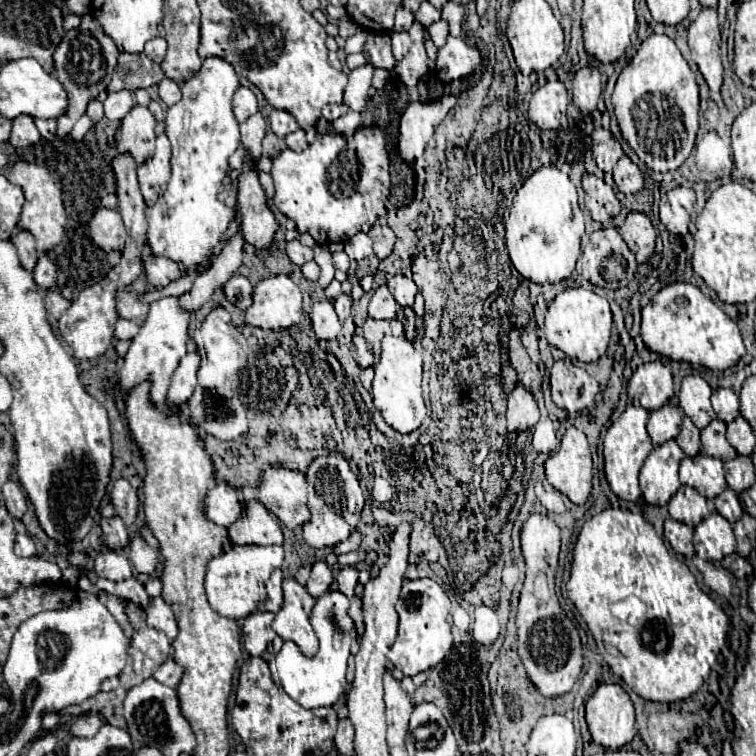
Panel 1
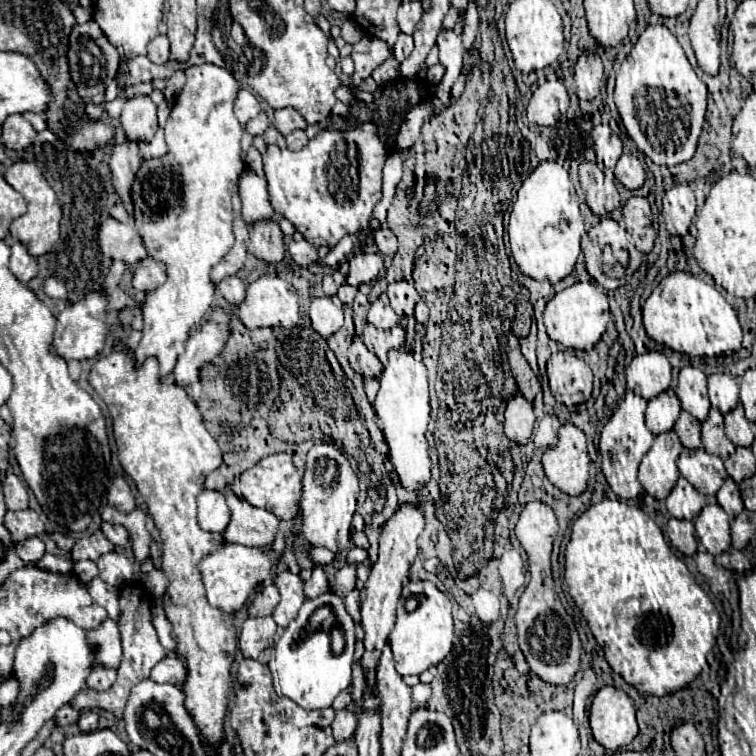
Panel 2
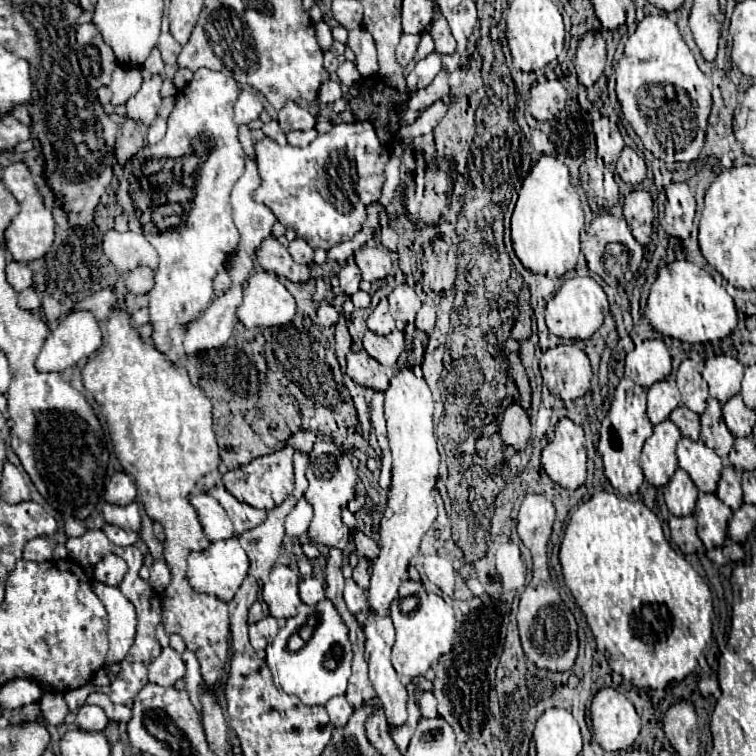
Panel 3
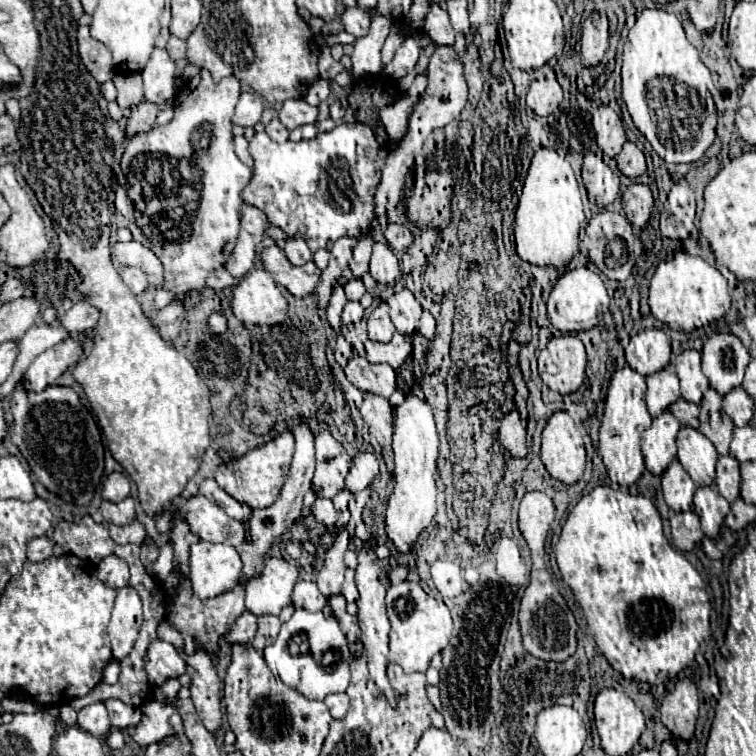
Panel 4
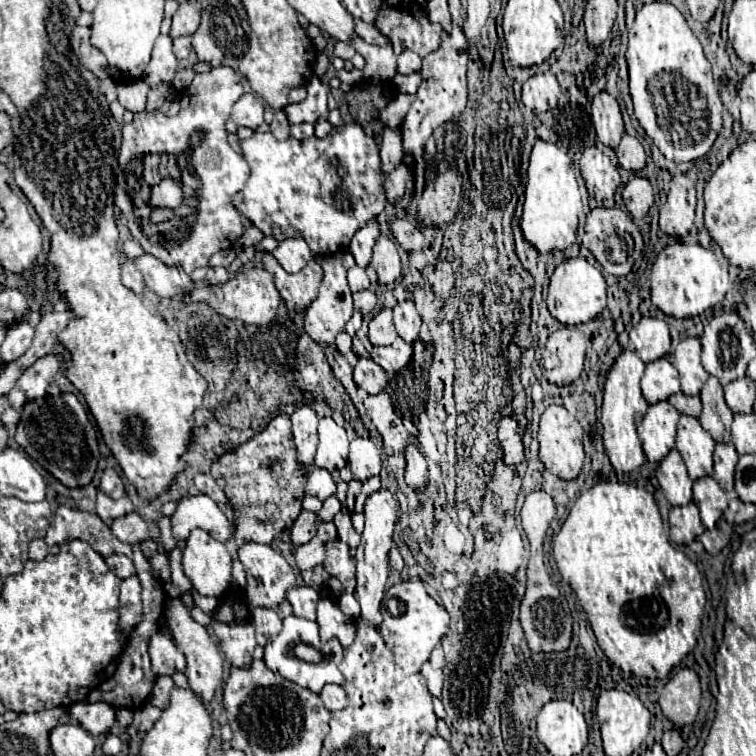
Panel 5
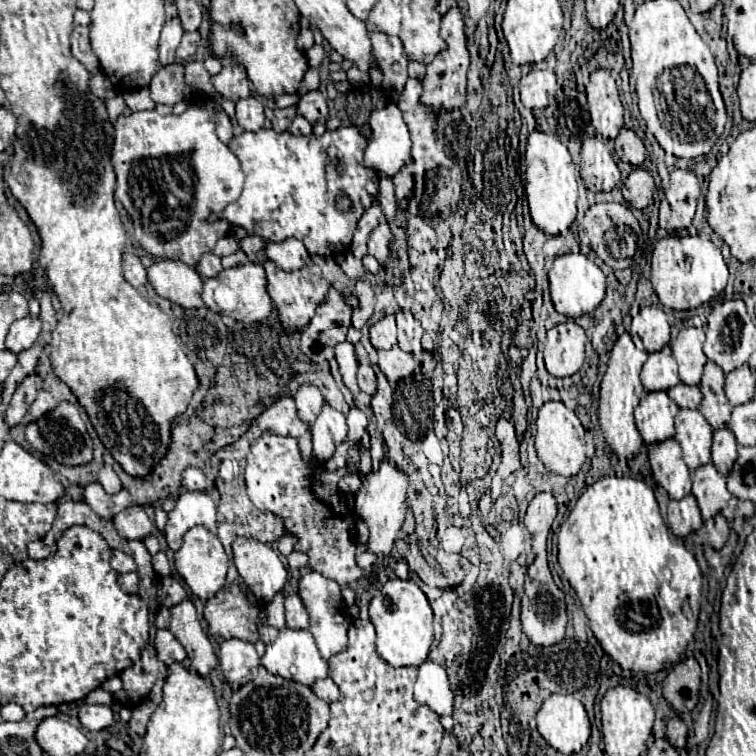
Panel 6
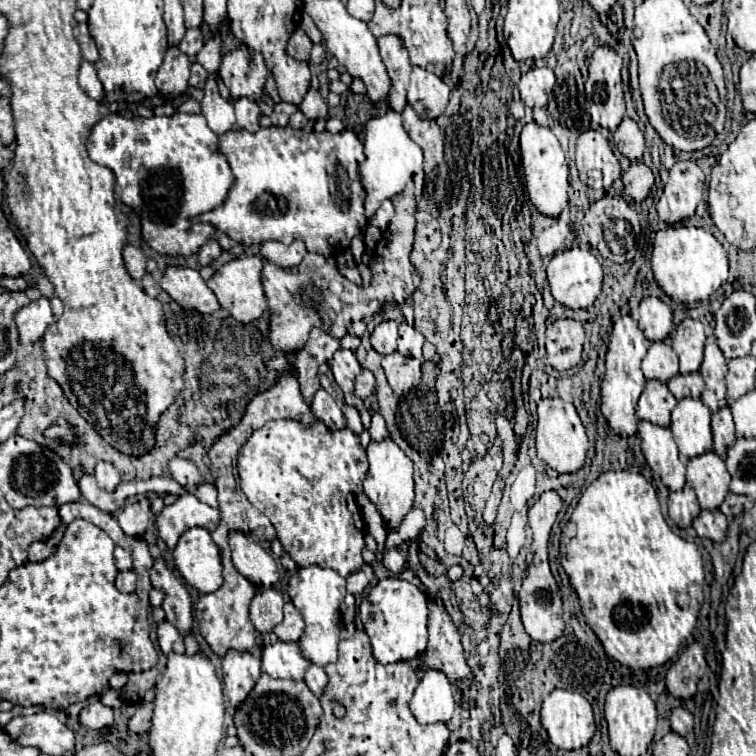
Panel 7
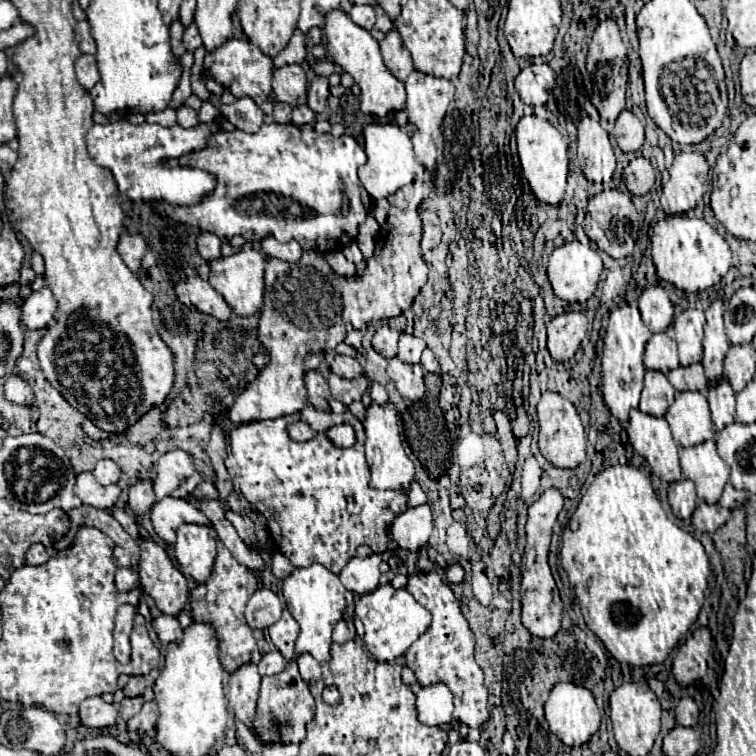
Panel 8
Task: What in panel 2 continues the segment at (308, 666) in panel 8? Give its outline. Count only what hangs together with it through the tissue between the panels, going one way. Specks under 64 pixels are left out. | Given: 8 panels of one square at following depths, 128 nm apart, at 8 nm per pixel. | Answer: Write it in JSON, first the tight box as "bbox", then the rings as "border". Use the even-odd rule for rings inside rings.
{"bbox":[332,708,358,740],"border":[[[348,708],[338,710],[338,712],[336,712],[336,718],[334,718],[334,722],[332,722],[334,738],[336,738],[336,740],[346,740],[346,738],[350,738],[350,736],[354,734],[356,726],[358,726],[358,720],[356,720],[356,716],[354,716]]]}

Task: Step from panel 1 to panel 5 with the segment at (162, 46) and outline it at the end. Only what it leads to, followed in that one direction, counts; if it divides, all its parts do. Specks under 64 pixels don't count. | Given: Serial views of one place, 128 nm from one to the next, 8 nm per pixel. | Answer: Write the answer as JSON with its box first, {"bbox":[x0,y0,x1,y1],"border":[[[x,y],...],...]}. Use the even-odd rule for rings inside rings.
{"bbox":[174,36,192,60],"border":[[[180,36],[180,38],[174,38],[174,54],[178,60],[184,60],[188,58],[192,52],[192,38],[190,36]]]}

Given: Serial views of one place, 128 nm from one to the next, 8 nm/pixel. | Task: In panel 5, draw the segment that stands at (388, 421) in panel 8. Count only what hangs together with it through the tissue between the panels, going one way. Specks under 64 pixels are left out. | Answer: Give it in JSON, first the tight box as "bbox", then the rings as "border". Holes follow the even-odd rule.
{"bbox":[356,488,398,626],"border":[[[380,488],[374,494],[366,498],[364,504],[364,518],[366,526],[362,532],[362,542],[356,548],[356,598],[362,606],[362,618],[368,620],[372,626],[380,626],[382,614],[380,614],[380,602],[384,598],[384,588],[388,580],[388,552],[394,546],[392,534],[394,534],[394,524],[398,520],[398,502],[396,496],[388,488]]]}

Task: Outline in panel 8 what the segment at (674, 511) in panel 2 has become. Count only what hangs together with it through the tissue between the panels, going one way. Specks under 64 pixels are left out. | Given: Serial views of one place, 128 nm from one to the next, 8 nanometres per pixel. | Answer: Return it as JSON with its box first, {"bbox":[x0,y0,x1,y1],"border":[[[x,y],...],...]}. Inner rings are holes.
{"bbox":[626,408,682,482],"border":[[[632,408],[626,432],[630,444],[640,456],[646,458],[654,474],[666,482],[676,482],[682,478],[678,464],[678,444],[674,442],[664,418],[656,418]]]}

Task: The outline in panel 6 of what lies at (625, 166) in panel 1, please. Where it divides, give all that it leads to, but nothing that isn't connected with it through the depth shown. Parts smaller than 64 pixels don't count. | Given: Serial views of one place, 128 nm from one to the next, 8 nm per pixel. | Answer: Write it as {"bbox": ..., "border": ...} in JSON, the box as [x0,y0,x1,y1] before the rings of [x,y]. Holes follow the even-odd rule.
{"bbox":[616,128,646,166],"border":[[[622,128],[622,132],[616,138],[616,156],[622,162],[628,162],[632,166],[642,166],[646,158],[646,148],[644,148],[642,138],[636,132]]]}

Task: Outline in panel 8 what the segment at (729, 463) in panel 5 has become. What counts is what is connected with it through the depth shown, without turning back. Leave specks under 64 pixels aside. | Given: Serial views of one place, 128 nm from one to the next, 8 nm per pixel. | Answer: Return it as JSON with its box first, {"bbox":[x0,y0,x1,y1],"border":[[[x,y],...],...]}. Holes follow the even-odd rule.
{"bbox":[708,378,736,430],"border":[[[726,378],[710,382],[708,404],[712,410],[712,420],[714,420],[716,430],[722,430],[726,424],[734,422],[734,416],[736,416],[734,400],[736,400],[736,394]]]}

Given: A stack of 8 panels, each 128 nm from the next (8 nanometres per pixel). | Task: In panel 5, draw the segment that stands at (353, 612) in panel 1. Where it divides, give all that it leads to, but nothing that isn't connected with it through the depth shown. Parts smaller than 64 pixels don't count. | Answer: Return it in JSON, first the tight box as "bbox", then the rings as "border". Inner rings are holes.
{"bbox":[322,538,356,592],"border":[[[340,538],[330,540],[324,544],[326,548],[326,560],[322,562],[324,570],[330,576],[336,576],[346,592],[354,592],[354,576],[356,576],[356,568],[350,556],[350,548],[346,542],[342,542]]]}

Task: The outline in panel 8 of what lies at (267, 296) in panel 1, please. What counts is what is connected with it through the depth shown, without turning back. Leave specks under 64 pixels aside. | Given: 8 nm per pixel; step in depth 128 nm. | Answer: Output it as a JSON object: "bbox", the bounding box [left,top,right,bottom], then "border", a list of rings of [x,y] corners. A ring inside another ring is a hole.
{"bbox":[208,248,264,316],"border":[[[242,248],[240,252],[218,258],[210,262],[210,278],[208,282],[216,292],[224,296],[224,300],[232,306],[232,310],[238,316],[252,316],[262,308],[262,296],[264,296],[264,266],[262,266],[262,254],[254,248]]]}

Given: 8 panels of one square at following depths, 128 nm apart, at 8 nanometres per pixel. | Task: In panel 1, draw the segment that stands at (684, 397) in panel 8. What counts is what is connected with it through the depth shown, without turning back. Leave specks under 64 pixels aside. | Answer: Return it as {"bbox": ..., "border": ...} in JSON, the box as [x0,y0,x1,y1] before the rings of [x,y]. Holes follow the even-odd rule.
{"bbox":[680,454,728,498],"border":[[[698,454],[694,458],[686,456],[680,462],[680,482],[696,488],[706,498],[716,498],[722,490],[728,488],[722,460],[706,454]]]}

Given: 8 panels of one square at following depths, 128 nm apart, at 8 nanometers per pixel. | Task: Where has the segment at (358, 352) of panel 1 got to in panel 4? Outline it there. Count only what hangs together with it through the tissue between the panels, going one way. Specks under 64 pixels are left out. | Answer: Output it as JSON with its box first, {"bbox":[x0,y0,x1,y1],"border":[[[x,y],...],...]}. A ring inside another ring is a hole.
{"bbox":[344,356,396,398],"border":[[[354,356],[344,372],[348,380],[364,392],[390,398],[390,394],[396,390],[396,372],[388,364],[370,364],[362,356]]]}

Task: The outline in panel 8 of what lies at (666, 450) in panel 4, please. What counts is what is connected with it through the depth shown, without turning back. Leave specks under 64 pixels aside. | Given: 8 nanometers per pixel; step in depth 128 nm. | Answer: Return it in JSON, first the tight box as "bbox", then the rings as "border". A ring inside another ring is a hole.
{"bbox":[640,370,676,416],"border":[[[648,370],[644,376],[644,390],[640,398],[640,410],[652,416],[664,416],[670,404],[674,402],[676,390],[668,382],[666,374],[658,370]]]}

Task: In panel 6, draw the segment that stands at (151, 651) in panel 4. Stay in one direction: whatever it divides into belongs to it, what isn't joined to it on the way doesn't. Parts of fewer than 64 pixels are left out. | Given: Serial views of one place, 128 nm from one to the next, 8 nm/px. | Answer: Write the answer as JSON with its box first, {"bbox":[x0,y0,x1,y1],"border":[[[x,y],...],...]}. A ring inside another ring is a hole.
{"bbox":[156,630,186,664],"border":[[[158,630],[156,632],[156,652],[164,664],[170,664],[174,660],[182,662],[186,658],[184,646],[176,640],[176,636],[170,630]]]}

